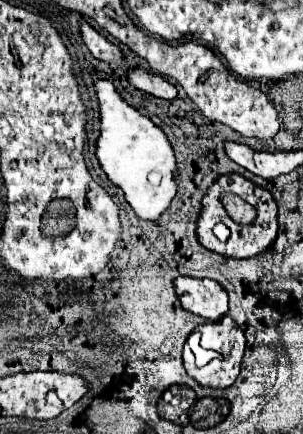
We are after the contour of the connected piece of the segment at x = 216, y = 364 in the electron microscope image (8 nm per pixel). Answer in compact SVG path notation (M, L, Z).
M183 354L183 366L191 378L195 378L201 386L207 388L227 388L231 386L239 376L239 364L241 360L213 360L207 366L199 368L193 362L193 356Z

